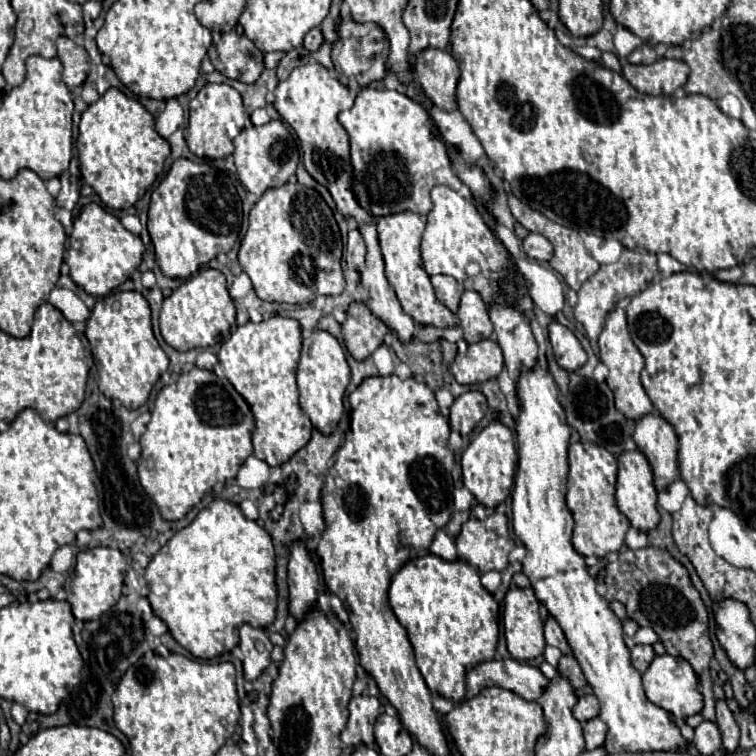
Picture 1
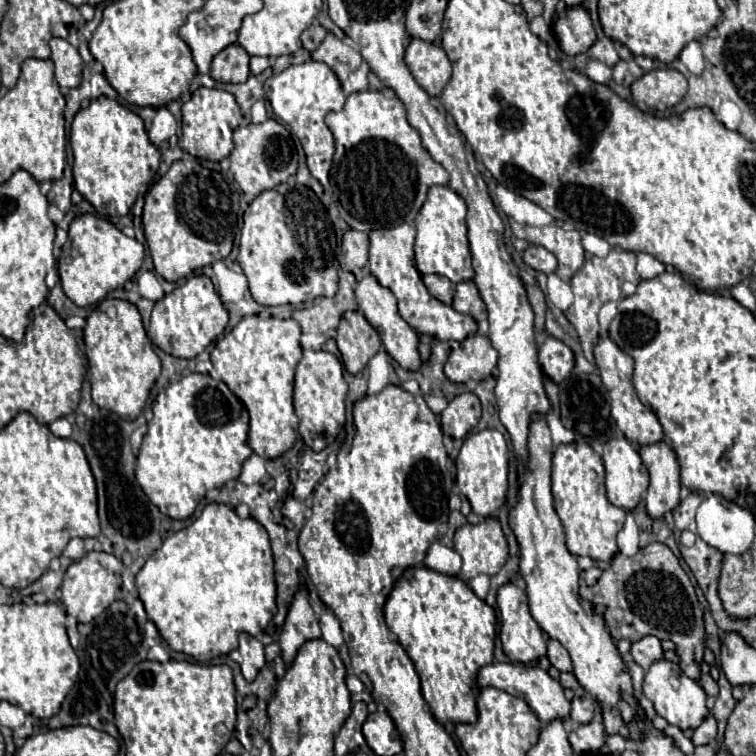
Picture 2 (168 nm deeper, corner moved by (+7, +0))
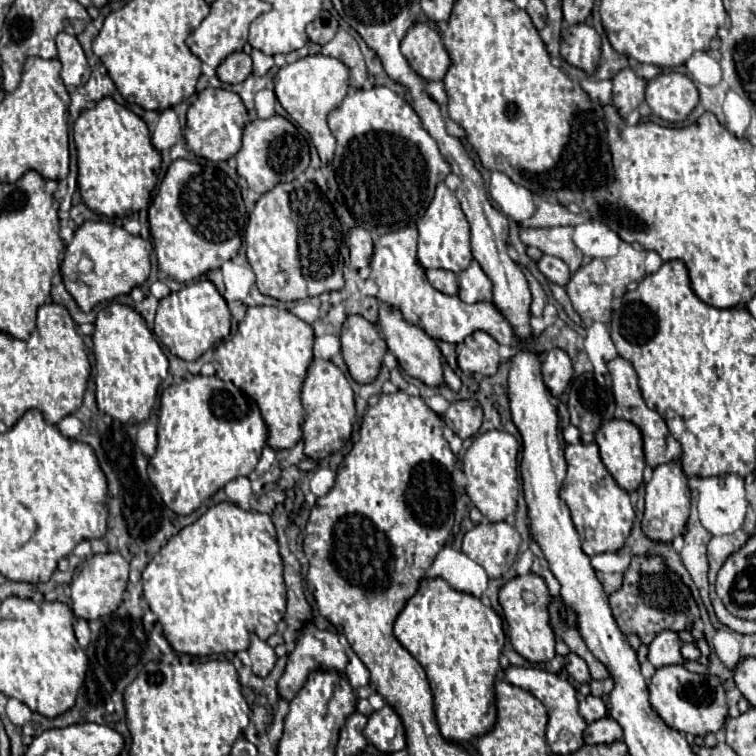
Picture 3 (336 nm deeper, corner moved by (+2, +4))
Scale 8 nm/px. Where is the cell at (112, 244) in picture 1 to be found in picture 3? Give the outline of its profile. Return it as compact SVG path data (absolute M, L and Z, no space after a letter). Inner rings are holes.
M83 222L73 240L67 244L65 258L61 264L63 284L67 292L75 298L83 312L89 312L99 302L109 302L121 294L129 294L131 288L143 284L149 276L149 254L151 242L141 236L125 232L121 226L109 222ZM83 258L89 258L89 264L83 266Z

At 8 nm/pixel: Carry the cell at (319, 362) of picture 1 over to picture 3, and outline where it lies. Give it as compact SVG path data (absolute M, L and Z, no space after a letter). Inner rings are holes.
M315 358L307 368L307 376L301 390L301 402L305 408L305 422L303 422L305 454L309 458L319 460L341 450L349 440L355 422L353 390L347 382L347 376L331 360Z

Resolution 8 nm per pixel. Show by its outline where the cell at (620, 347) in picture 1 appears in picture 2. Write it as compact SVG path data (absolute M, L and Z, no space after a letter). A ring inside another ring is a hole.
M608 336L606 338L600 338L596 342L596 348L594 348L594 356L596 356L596 364L598 364L598 370L600 370L600 378L612 398L612 404L610 404L610 410L612 410L612 418L616 420L618 428L622 430L622 434L632 442L632 444L638 444L638 446L648 446L648 444L656 444L660 440L664 440L664 432L662 432L662 426L656 418L656 414L646 408L640 400L638 400L638 394L632 386L632 370L634 370L634 360L624 354Z

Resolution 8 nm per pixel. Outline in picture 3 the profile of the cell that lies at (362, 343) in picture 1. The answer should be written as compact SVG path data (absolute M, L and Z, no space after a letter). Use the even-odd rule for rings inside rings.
M351 314L343 322L341 352L351 378L359 384L367 384L379 374L387 344L377 324L365 320L359 314Z

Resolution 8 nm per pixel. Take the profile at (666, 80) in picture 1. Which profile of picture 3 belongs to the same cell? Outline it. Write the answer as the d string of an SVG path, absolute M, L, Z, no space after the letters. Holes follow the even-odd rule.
M661 72L647 82L645 102L651 112L669 122L683 122L699 102L695 82L679 72Z

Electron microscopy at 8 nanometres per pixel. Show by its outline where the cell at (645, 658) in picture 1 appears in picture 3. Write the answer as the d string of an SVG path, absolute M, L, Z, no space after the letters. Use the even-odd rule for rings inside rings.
M661 632L651 640L651 644L647 644L649 648L647 658L655 668L667 666L667 664L683 664L685 660L679 652L681 644L683 642L675 632Z

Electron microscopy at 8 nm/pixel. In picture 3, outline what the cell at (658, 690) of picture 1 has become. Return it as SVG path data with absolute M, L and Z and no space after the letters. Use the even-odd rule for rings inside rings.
M681 664L661 666L651 678L649 700L657 714L675 730L689 732L693 736L705 736L709 732L719 732L727 718L727 696L717 676L701 676L689 672Z

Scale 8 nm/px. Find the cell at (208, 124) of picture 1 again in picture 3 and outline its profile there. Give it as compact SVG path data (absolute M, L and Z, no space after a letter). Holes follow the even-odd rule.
M205 88L189 106L185 126L186 145L190 151L205 160L221 162L235 156L241 148L241 132L249 120L248 111L241 98L223 88Z

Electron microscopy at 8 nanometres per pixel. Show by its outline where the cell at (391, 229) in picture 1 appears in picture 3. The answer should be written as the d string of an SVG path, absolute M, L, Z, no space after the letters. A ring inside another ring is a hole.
M401 228L379 238L379 242L375 244L373 260L371 260L371 278L379 286L377 298L401 310L403 318L409 324L423 328L425 334L429 334L431 338L457 344L457 342L463 342L473 332L485 330L499 344L505 344L505 346L521 344L515 338L509 322L499 314L499 310L491 302L465 304L457 296L441 294L429 284L425 276L425 268L417 260L417 228Z

